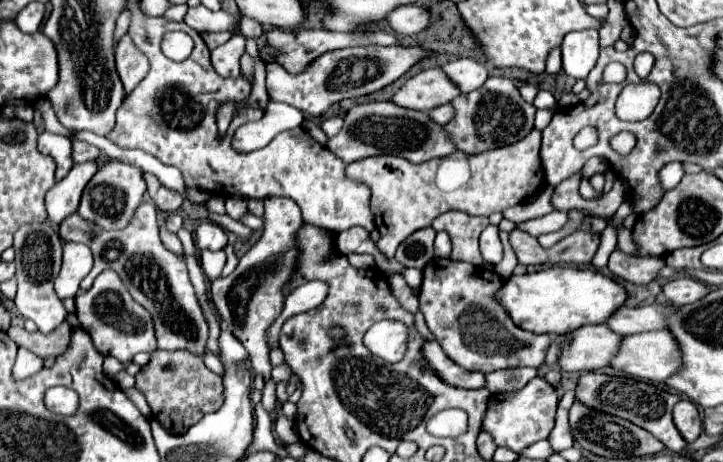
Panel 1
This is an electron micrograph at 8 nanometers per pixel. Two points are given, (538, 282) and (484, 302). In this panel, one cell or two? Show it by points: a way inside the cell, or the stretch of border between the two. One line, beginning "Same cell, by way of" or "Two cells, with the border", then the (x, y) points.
Two cells, with the border (505, 281), (503, 288), (499, 289), (499, 292), (496, 294), (496, 298), (507, 309), (512, 320), (524, 330), (535, 333), (548, 333), (552, 336)

